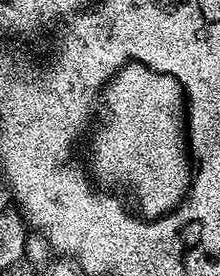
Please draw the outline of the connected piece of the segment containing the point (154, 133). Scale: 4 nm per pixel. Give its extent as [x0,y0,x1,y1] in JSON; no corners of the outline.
[89,62,189,218]

